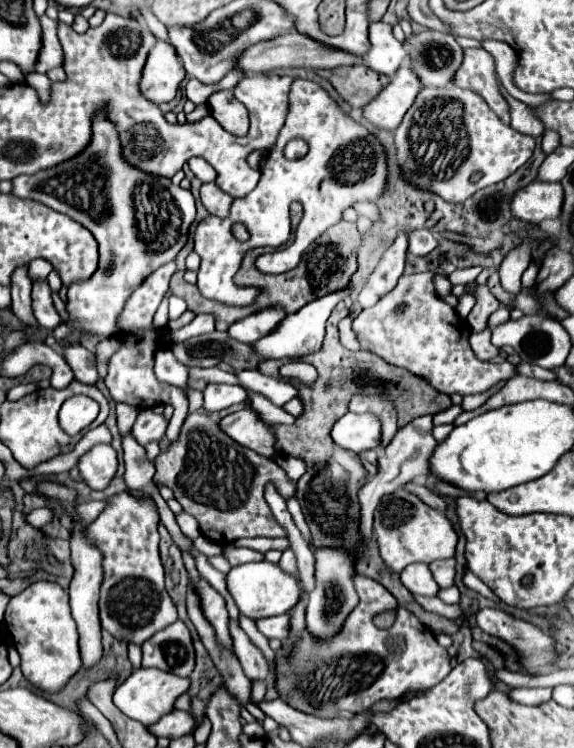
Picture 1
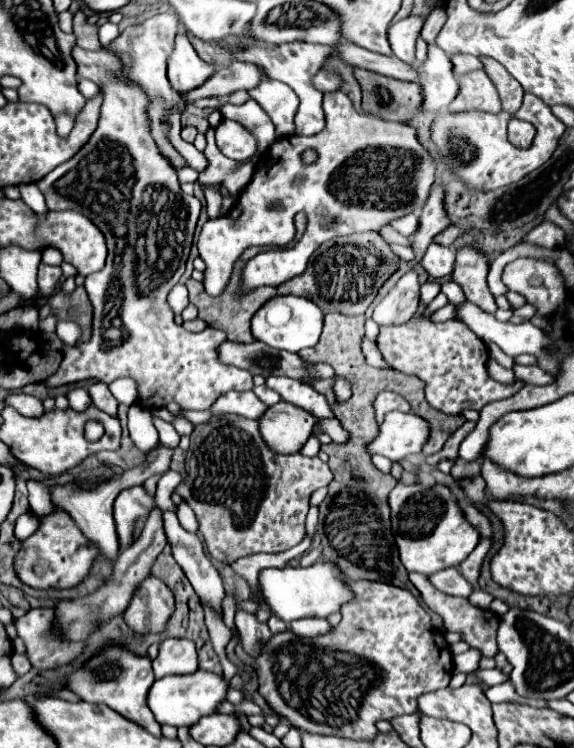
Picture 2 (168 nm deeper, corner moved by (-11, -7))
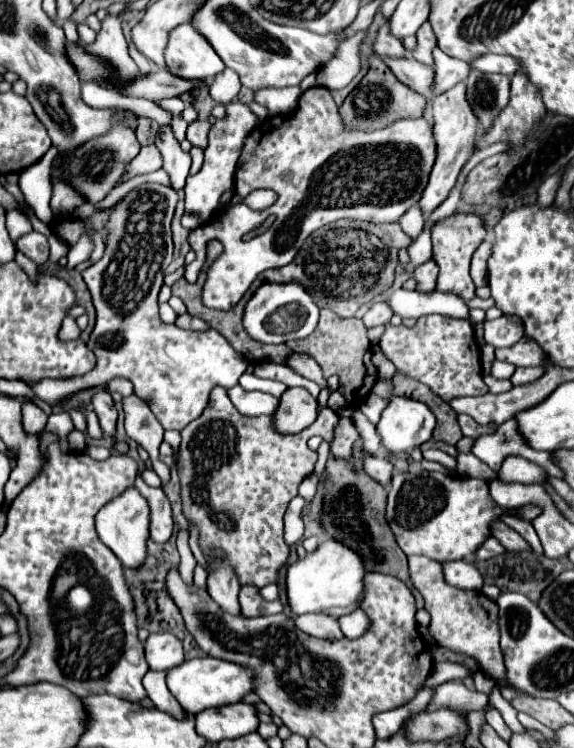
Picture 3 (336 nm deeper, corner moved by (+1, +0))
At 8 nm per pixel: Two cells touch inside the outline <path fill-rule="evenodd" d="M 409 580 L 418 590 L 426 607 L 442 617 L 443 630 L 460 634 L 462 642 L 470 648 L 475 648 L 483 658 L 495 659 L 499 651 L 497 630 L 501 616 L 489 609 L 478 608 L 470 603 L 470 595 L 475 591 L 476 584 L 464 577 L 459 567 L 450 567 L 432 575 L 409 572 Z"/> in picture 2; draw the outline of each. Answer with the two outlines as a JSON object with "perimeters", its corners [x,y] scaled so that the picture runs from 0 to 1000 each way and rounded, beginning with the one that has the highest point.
{"perimeters":[[[[800,758],[767,762],[767,765],[747,769],[747,775],[760,786],[782,797],[819,798],[829,785],[826,778],[815,777],[814,771],[808,771]]],[[[713,765],[713,775],[728,789],[742,811],[770,825],[775,845],[798,845],[805,852],[805,858],[812,858],[819,866],[833,869],[841,880],[862,881],[864,873],[869,870],[866,842],[873,830],[871,822],[857,818],[857,816],[824,810],[817,798],[782,797],[782,794],[768,791],[747,775],[747,769],[739,766]]]]}

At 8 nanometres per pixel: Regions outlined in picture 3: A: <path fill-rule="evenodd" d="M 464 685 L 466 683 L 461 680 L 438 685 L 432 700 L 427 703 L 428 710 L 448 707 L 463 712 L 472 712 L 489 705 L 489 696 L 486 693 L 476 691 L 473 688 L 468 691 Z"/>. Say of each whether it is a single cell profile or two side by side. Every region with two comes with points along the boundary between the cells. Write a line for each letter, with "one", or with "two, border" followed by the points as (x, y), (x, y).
A: one

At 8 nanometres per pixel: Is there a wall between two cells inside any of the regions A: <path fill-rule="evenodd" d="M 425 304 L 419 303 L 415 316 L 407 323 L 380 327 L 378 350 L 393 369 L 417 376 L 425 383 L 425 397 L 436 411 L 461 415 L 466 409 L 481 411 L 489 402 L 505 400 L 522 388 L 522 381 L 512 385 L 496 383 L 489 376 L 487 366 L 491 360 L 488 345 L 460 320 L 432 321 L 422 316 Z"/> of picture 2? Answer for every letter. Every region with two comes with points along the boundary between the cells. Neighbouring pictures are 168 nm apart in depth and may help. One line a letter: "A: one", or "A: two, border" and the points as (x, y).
A: one

